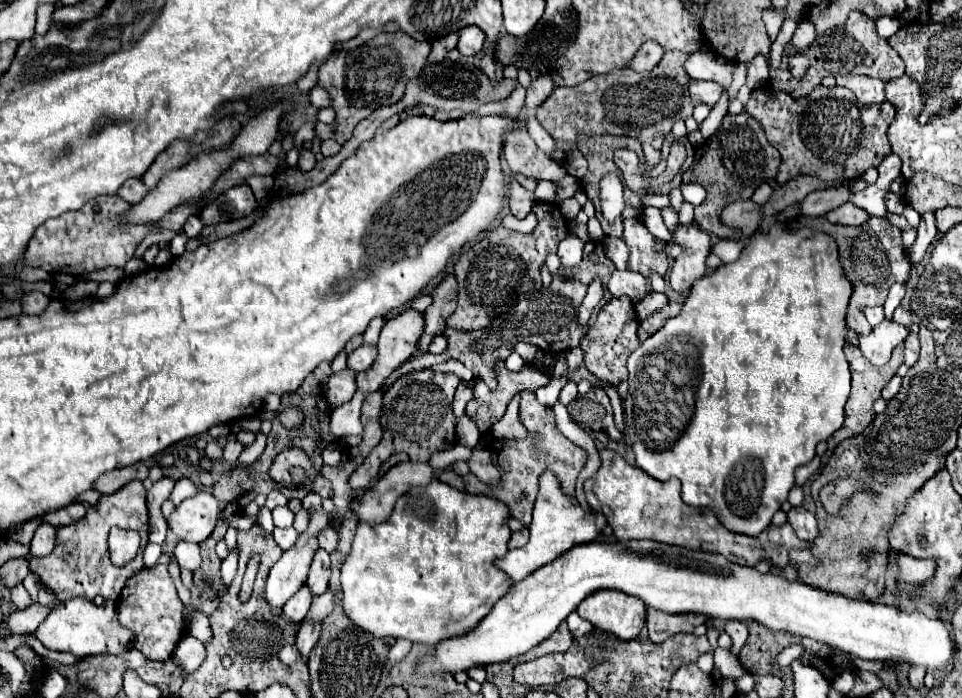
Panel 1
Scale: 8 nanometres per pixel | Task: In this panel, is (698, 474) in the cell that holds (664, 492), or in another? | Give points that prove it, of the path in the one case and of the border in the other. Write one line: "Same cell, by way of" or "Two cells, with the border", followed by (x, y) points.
Two cells, with the border (652, 477), (654, 477), (654, 479), (658, 479), (658, 481), (661, 482), (669, 481), (671, 478), (679, 479), (682, 483), (682, 501), (686, 503)

